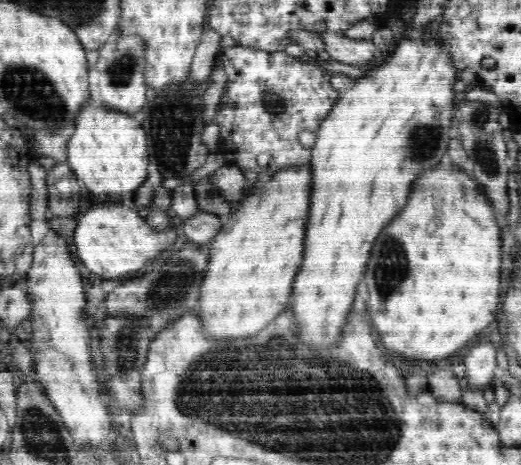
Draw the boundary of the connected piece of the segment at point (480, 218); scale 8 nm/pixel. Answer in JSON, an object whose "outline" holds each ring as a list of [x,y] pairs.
{"outline":[[[445,161],[439,173],[431,169],[431,173],[419,177],[419,185],[415,185],[415,193],[411,193],[403,213],[379,233],[365,273],[372,329],[377,329],[384,349],[407,355],[409,359],[445,359],[473,341],[500,316],[502,218],[493,211],[481,184],[469,172]]]}

